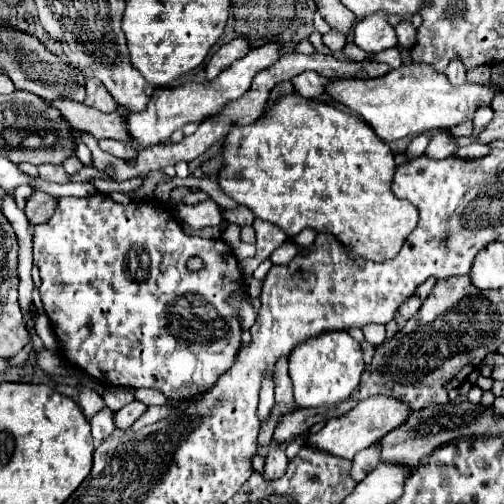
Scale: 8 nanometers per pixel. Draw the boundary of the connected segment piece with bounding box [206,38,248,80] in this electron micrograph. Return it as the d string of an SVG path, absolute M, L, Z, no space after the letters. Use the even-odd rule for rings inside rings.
M236 38L230 44L220 46L220 50L214 52L210 62L206 64L206 80L214 80L220 74L220 70L230 68L236 60L244 58L246 52L248 52L248 40L246 38Z

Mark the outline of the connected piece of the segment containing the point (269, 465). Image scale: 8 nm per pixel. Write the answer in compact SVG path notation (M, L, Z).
M272 446L266 460L264 460L264 472L262 476L266 480L276 480L276 478L282 478L286 474L286 466L288 466L288 458L284 454L284 446Z

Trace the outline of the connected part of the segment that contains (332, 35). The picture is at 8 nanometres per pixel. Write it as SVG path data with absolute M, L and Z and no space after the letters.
M330 30L328 34L324 34L322 36L322 40L324 40L324 44L334 52L334 50L342 50L344 46L346 46L346 34L342 34L342 32L338 32L338 30Z

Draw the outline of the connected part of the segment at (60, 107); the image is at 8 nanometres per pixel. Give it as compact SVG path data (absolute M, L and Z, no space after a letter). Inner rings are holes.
M66 98L48 104L60 112L60 116L68 122L68 126L74 132L92 134L96 140L114 138L114 140L128 142L128 138L124 138L124 126L120 126L120 116L118 116L122 110L118 110L116 114L100 114L100 110L94 110L86 104L66 100Z

